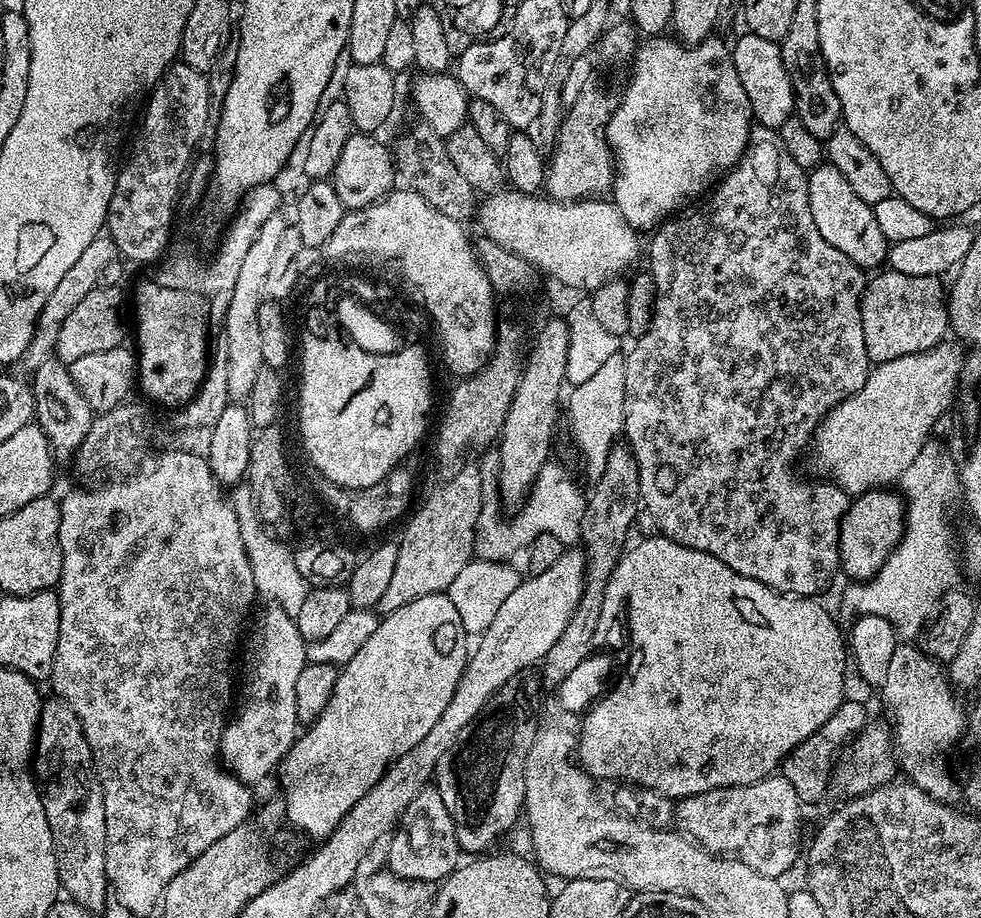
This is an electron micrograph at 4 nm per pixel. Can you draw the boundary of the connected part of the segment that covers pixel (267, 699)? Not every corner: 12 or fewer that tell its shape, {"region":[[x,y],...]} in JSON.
{"region":[[265,609],[221,761],[249,786],[296,740],[308,659],[293,616]]}

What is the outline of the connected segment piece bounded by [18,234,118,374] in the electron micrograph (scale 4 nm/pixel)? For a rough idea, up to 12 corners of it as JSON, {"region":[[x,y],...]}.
{"region":[[101,234],[46,298],[18,368],[35,372],[53,355],[74,306],[118,260]]}

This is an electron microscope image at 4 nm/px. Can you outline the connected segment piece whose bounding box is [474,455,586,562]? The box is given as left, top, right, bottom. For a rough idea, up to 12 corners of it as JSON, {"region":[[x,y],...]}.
{"region":[[550,458],[517,516],[500,517],[498,460],[480,468],[475,555],[511,561],[543,532],[581,543],[585,493]]}

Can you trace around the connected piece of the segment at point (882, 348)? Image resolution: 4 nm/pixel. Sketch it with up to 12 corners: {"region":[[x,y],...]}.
{"region":[[880,270],[860,299],[873,365],[945,339],[935,276]]}

